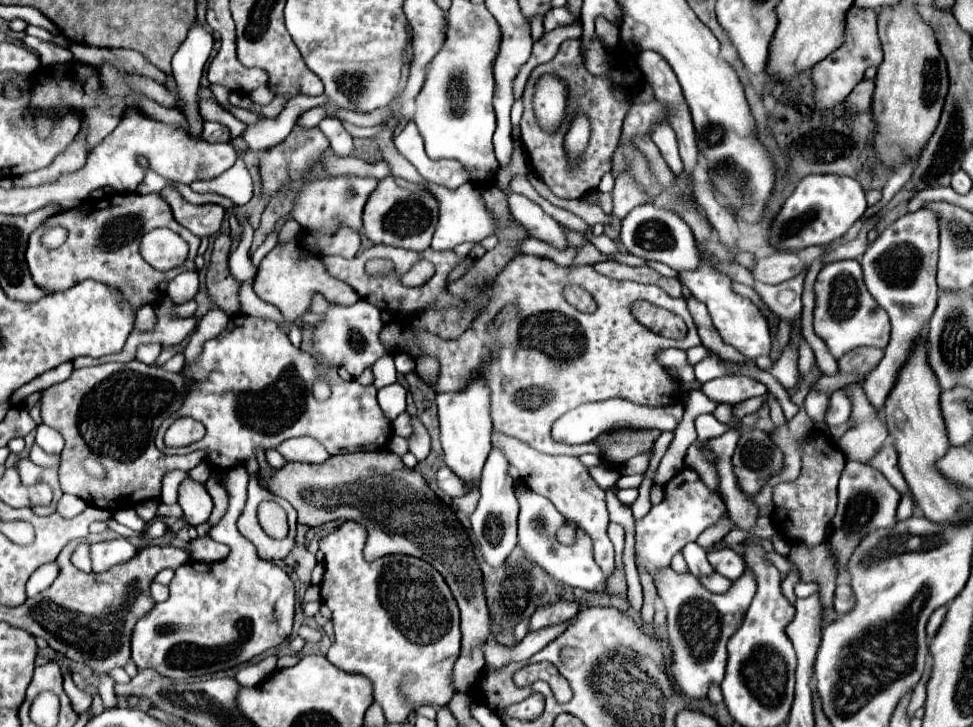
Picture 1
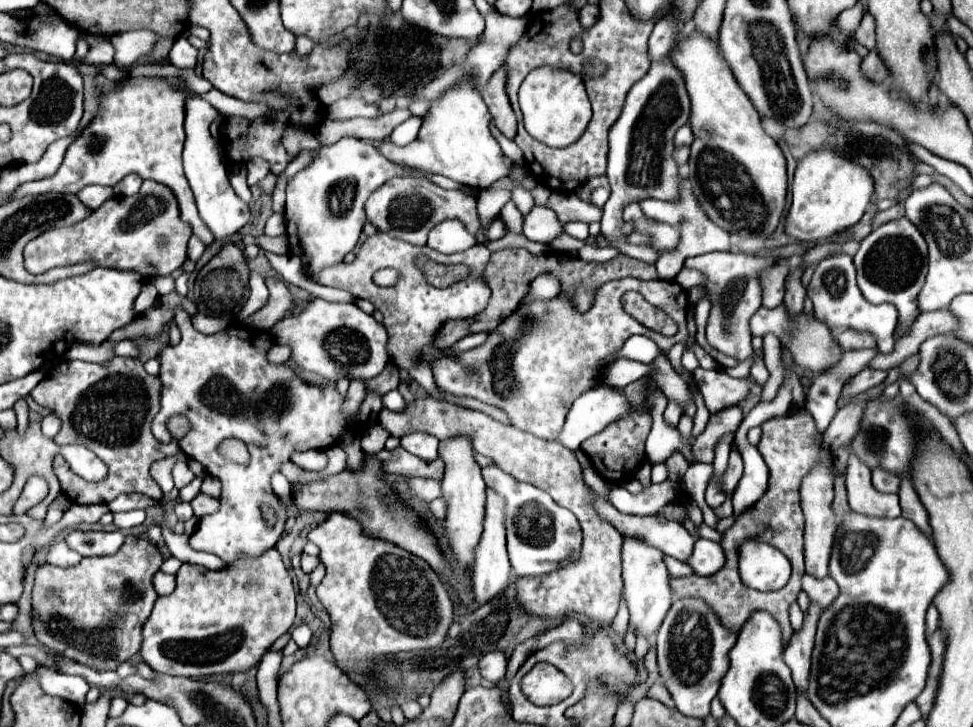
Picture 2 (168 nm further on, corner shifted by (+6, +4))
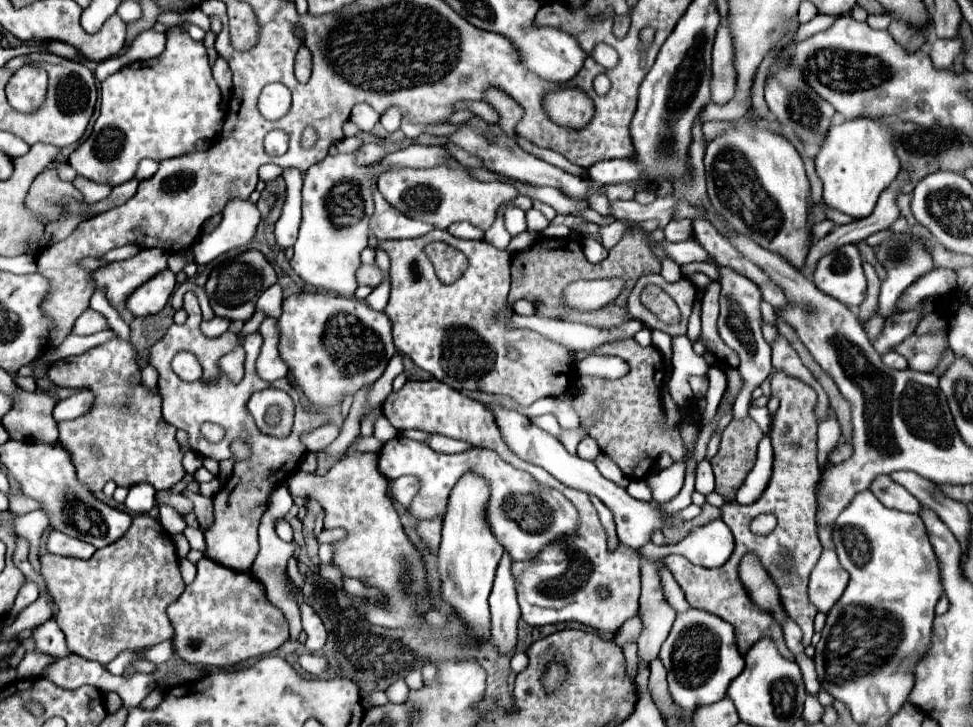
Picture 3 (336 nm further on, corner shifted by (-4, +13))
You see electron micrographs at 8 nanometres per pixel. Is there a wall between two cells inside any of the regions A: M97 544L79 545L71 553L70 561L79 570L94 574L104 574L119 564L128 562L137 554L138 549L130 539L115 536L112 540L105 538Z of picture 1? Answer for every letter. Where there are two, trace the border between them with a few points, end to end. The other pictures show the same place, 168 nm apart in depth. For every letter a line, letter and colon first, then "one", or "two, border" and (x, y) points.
A: two, border (88, 544), (87, 548), (90, 555), (92, 572)

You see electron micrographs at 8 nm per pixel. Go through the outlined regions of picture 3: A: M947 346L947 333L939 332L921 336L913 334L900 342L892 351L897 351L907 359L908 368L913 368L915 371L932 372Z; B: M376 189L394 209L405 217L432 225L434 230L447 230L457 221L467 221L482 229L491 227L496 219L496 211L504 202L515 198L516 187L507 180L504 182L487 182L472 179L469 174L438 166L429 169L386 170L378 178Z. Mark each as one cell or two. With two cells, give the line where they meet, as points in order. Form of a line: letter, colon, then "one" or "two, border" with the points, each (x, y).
A: one
B: one

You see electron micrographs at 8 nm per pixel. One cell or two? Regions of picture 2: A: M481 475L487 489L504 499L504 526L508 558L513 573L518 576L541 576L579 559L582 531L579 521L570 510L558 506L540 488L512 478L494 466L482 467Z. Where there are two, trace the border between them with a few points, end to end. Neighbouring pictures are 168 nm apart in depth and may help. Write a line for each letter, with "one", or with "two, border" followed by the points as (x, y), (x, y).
A: one

